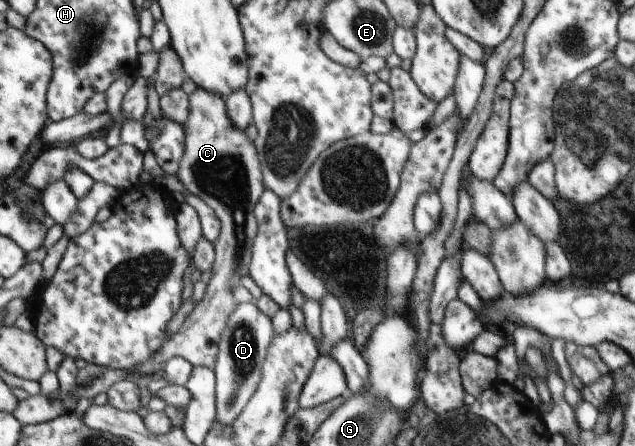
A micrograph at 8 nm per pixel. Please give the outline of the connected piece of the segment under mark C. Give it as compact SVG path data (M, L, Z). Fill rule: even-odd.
M196 88L193 93L188 95L189 102L189 117L183 125L184 139L184 154L180 161L177 177L193 195L200 197L213 211L217 214L221 222L219 237L214 244L215 261L212 267L212 277L206 285L203 298L198 301L190 315L187 316L185 322L180 327L180 330L174 334L171 339L166 341L151 358L141 362L130 371L136 371L139 374L138 381L144 376L155 373L161 369L161 366L169 358L175 356L184 357L192 367L205 366L209 369L214 369L216 357L218 356L218 343L222 336L222 331L225 329L228 317L235 311L238 306L233 297L233 289L244 284L244 279L249 273L249 264L252 260L252 245L258 234L258 223L254 214L254 209L258 199L264 192L266 187L262 182L262 171L260 161L257 157L257 150L254 142L250 141L245 132L242 132L229 121L225 99L220 95L211 93L203 88Z

